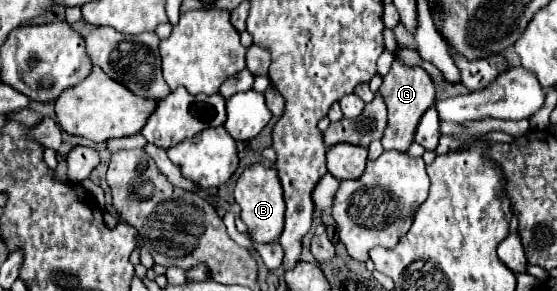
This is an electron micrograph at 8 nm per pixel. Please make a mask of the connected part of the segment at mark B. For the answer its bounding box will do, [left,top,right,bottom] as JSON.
[234,164,284,244]

